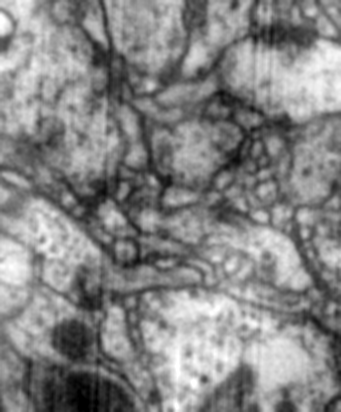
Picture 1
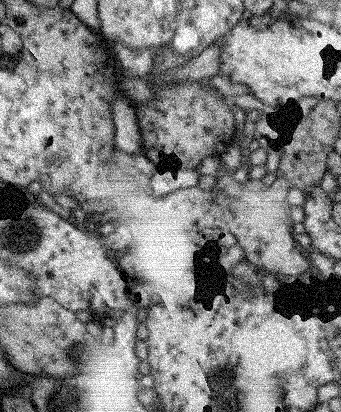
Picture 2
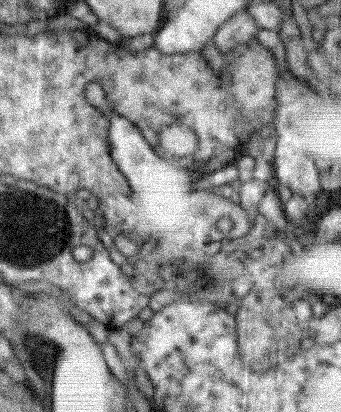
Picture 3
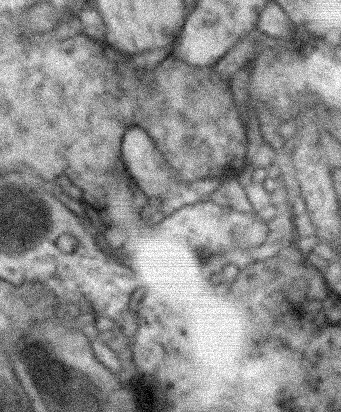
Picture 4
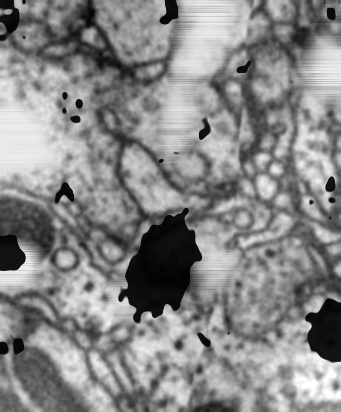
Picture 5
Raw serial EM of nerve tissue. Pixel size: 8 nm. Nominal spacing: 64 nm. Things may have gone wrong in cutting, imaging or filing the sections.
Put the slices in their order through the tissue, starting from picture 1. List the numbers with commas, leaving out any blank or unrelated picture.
1, 2, 4, 5, 3

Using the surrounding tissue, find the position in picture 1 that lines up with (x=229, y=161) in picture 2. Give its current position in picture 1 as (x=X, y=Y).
(x=238, y=178)

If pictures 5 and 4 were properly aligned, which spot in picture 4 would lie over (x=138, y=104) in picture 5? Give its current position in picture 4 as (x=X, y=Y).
(x=140, y=89)

